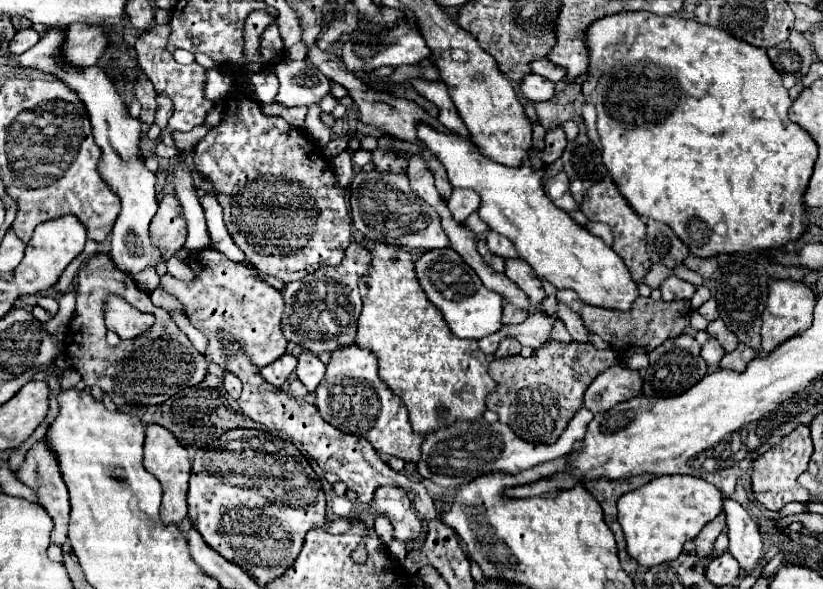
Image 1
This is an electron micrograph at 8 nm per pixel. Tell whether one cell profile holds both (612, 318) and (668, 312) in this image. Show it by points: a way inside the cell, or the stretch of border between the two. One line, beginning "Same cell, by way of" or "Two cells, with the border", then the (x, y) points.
Same cell, by way of (641, 318)

